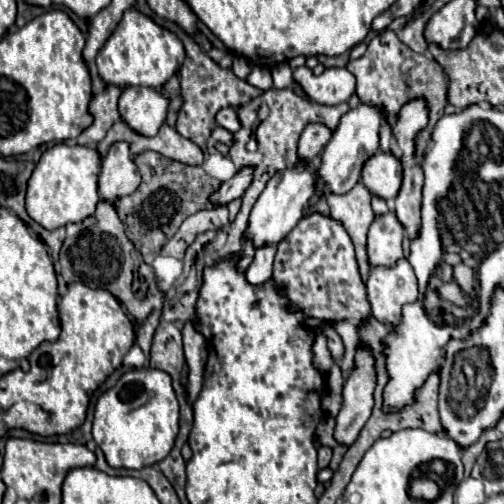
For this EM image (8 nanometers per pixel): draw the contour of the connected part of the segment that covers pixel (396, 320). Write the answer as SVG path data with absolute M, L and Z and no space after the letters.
M406 258L392 268L374 266L366 282L372 316L384 324L400 324L402 306L418 300L418 282Z

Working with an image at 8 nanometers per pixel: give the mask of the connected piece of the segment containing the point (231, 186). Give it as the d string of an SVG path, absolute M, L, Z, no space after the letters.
M252 168L240 170L234 178L222 182L220 188L210 194L210 198L208 198L210 204L212 204L212 206L226 206L228 202L240 198L240 196L244 194L244 190L248 188L250 180L252 180Z

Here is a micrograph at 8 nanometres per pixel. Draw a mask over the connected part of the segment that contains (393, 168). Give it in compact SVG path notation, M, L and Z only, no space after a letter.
M376 150L362 168L364 186L376 196L390 200L398 194L402 184L402 166L400 160L392 152Z

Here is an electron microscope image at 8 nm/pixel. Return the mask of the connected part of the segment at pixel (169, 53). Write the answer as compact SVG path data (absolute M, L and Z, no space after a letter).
M136 8L124 12L112 36L106 40L102 50L96 56L98 74L106 84L116 84L120 88L126 86L152 86L162 88L168 78L178 72L184 60L184 46L178 36L170 30L158 26L152 18L144 16Z

